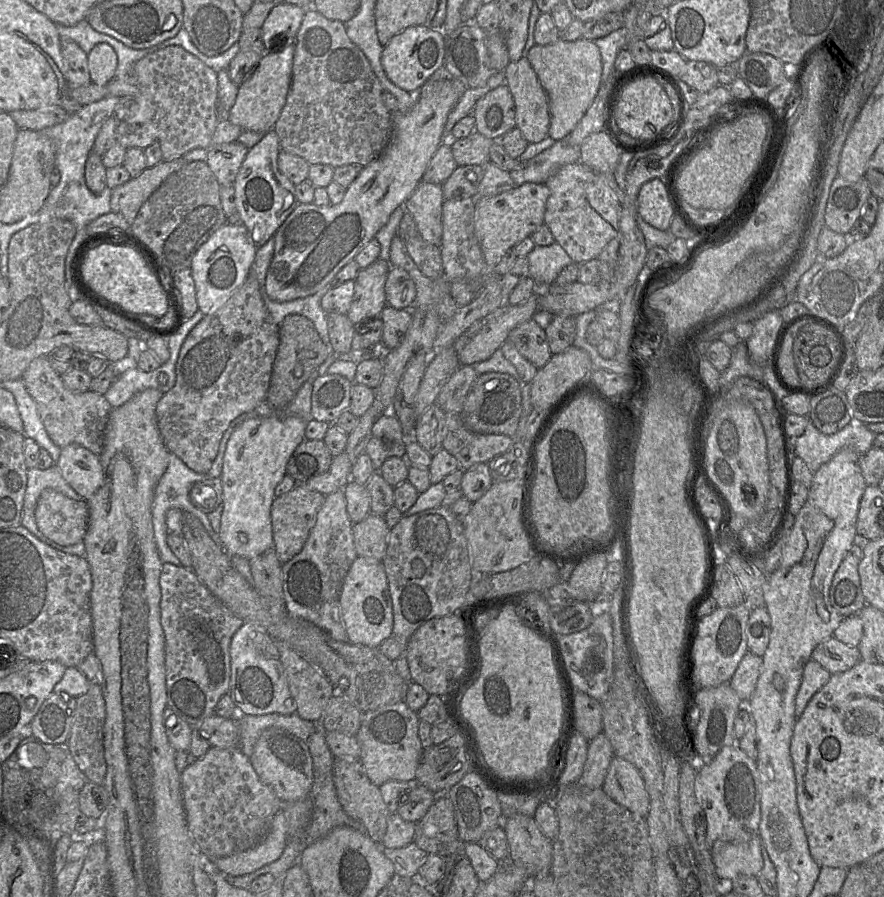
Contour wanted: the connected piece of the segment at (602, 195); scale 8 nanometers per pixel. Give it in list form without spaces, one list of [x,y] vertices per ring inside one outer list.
[[[581,162],[560,168],[545,183],[549,189],[544,224],[576,264],[597,259],[608,243],[616,237],[621,205],[603,175]]]

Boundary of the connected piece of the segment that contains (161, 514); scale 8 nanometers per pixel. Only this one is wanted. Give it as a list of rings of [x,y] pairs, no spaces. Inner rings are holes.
[[[171,452],[169,453],[168,467],[155,488],[152,503],[152,523],[154,529],[154,537],[160,554],[160,558],[163,563],[168,562],[174,565],[180,565],[179,559],[174,555],[166,542],[166,538],[168,535],[168,529],[166,526],[166,513],[171,508],[178,508],[182,511],[188,511],[194,514],[202,522],[205,530],[209,533],[209,535],[211,535],[212,537],[216,537],[218,540],[218,533],[213,530],[208,519],[208,514],[200,510],[191,501],[190,498],[190,491],[193,485],[206,479],[208,479],[207,473],[201,474],[193,471],[178,456]]]

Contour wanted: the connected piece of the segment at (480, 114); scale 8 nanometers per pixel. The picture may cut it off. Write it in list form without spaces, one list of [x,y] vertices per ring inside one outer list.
[[[502,84],[481,97],[472,116],[475,131],[494,141],[499,141],[506,132],[515,128],[515,104],[508,86]]]

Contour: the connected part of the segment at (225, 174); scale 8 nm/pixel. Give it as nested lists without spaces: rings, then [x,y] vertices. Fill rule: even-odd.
[[[238,141],[212,145],[206,163],[220,186],[233,185],[249,148]]]

